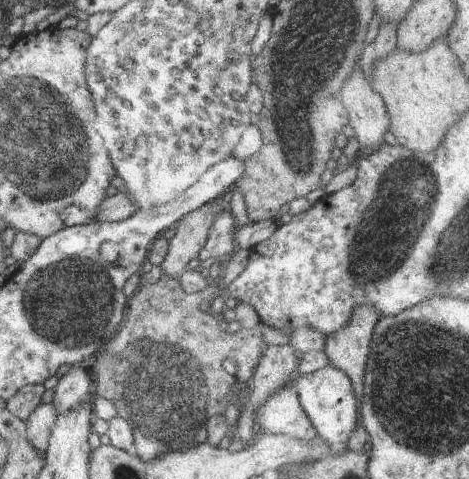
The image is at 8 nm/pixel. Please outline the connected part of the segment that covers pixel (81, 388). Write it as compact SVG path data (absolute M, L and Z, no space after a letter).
M81 368L72 369L59 379L54 390L54 400L51 405L58 415L80 406L91 392L91 372Z

